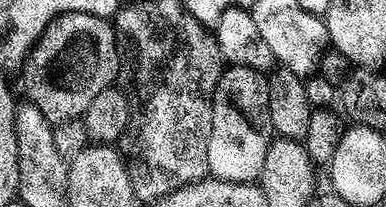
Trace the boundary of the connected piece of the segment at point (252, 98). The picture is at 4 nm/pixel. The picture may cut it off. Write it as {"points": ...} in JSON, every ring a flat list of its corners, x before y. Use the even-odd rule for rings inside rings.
{"points":[[227,67,211,95,211,123,207,131,207,171,216,181,251,183,260,176,263,155,269,137,259,130,261,93,256,70,251,67]]}

